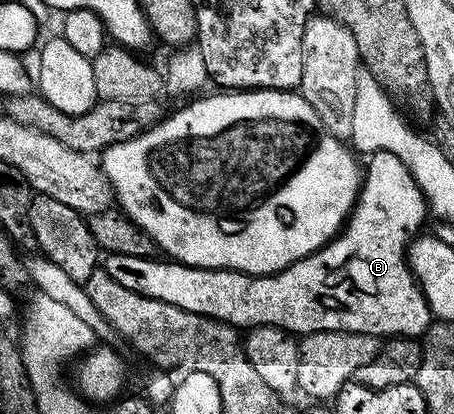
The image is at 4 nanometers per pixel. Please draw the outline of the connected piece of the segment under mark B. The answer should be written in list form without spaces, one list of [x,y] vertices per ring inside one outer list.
[[[376,150],[374,154],[366,159],[365,173],[362,175],[361,185],[359,187],[359,196],[355,200],[355,207],[351,210],[351,213],[347,215],[347,220],[343,223],[342,230],[340,230],[331,241],[325,243],[321,249],[315,250],[301,260],[297,260],[291,266],[286,266],[284,270],[279,270],[276,274],[261,274],[256,276],[253,274],[243,274],[240,270],[203,270],[199,266],[184,266],[183,263],[174,260],[162,260],[163,262],[159,262],[160,259],[158,257],[142,258],[141,256],[121,256],[120,254],[107,254],[106,257],[102,259],[101,269],[109,272],[109,276],[113,276],[113,280],[117,280],[117,284],[121,288],[129,288],[129,292],[137,292],[141,296],[149,296],[153,300],[161,300],[165,304],[173,304],[177,308],[185,308],[185,312],[197,312],[206,318],[216,318],[218,322],[228,322],[236,328],[276,326],[295,336],[312,334],[313,332],[321,332],[322,330],[340,330],[341,332],[361,332],[362,334],[373,334],[376,336],[402,336],[405,338],[418,339],[420,336],[426,334],[427,329],[431,327],[433,315],[423,295],[423,289],[421,289],[419,283],[415,281],[415,276],[411,272],[409,265],[409,247],[416,235],[422,231],[419,229],[422,228],[423,221],[425,221],[425,226],[428,218],[427,201],[423,199],[421,188],[413,180],[409,168],[405,168],[405,164],[401,164],[401,160],[397,160],[397,156],[393,156],[393,152]]]

